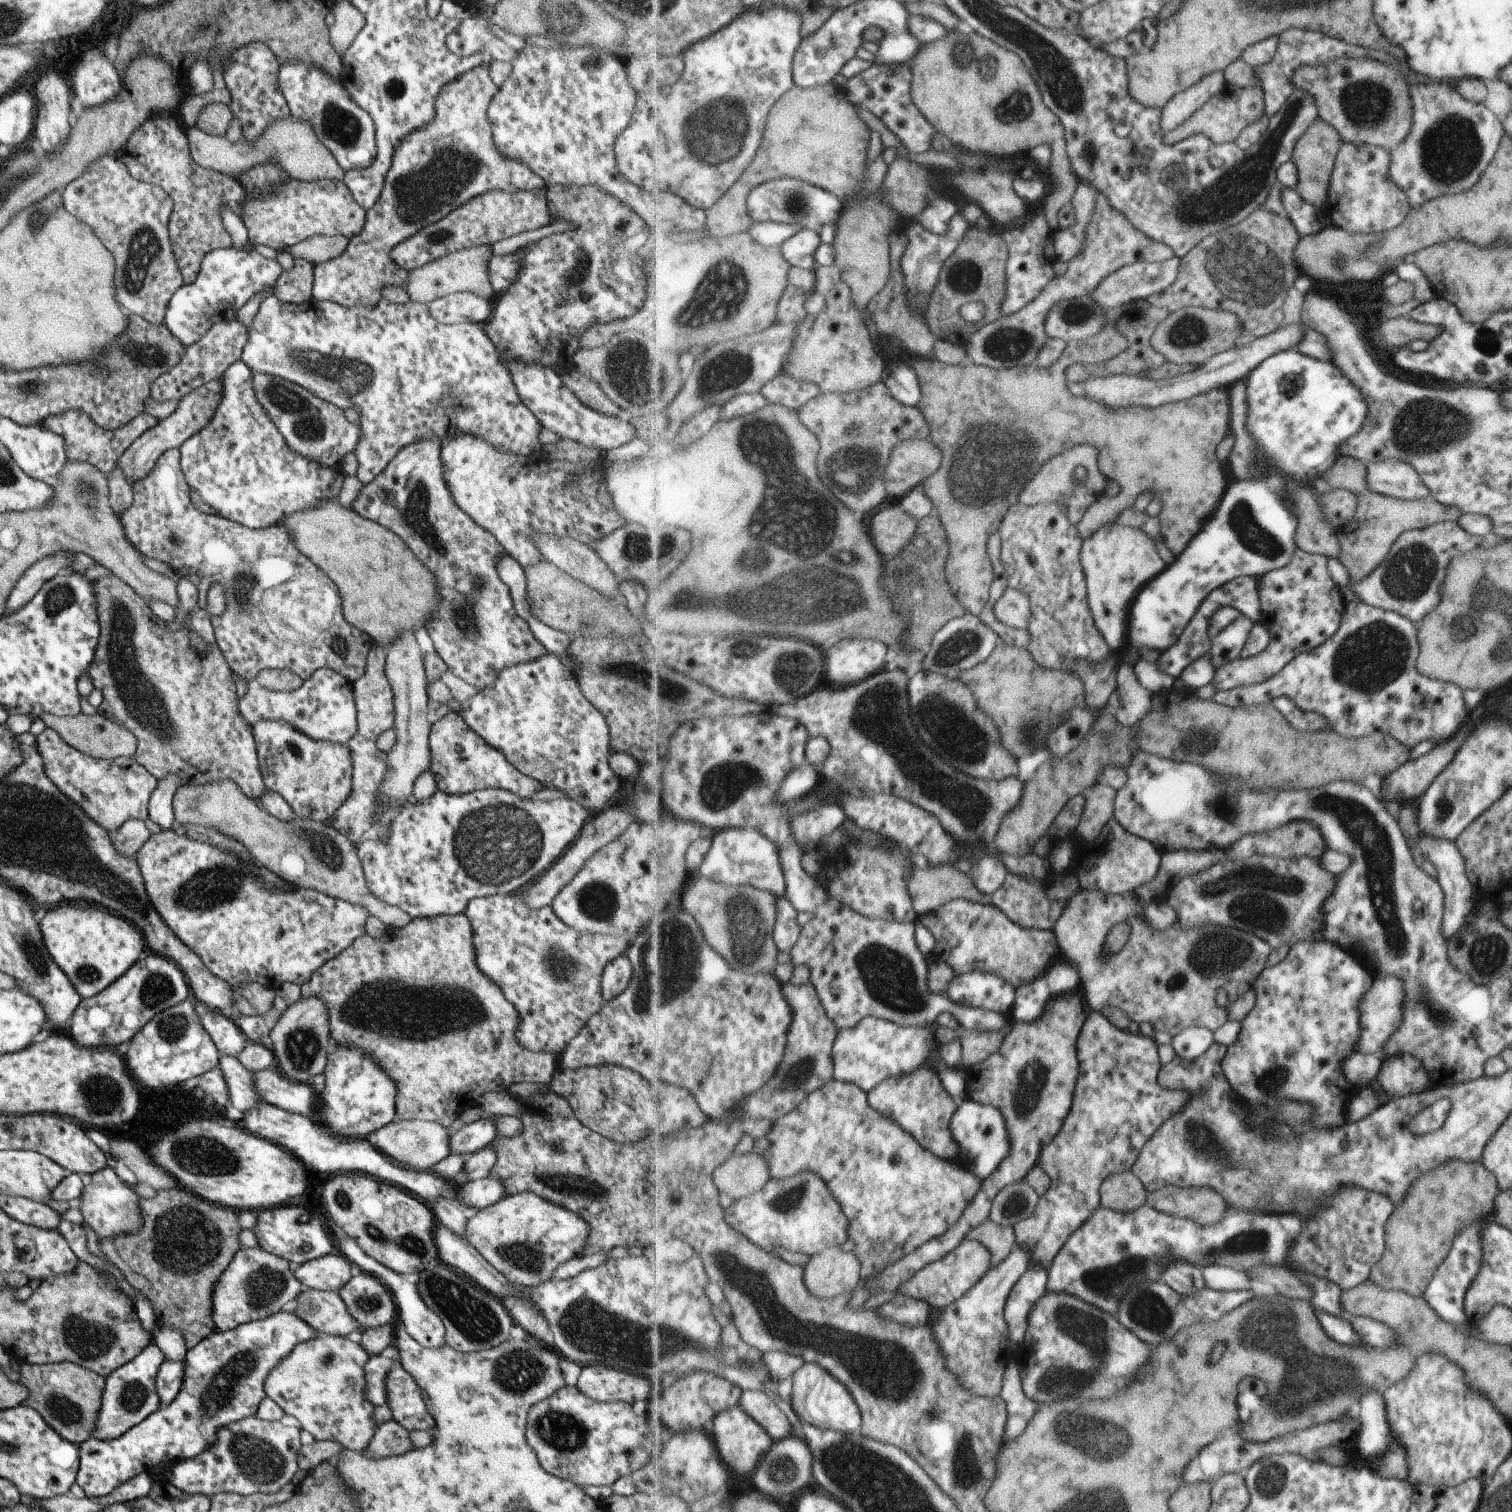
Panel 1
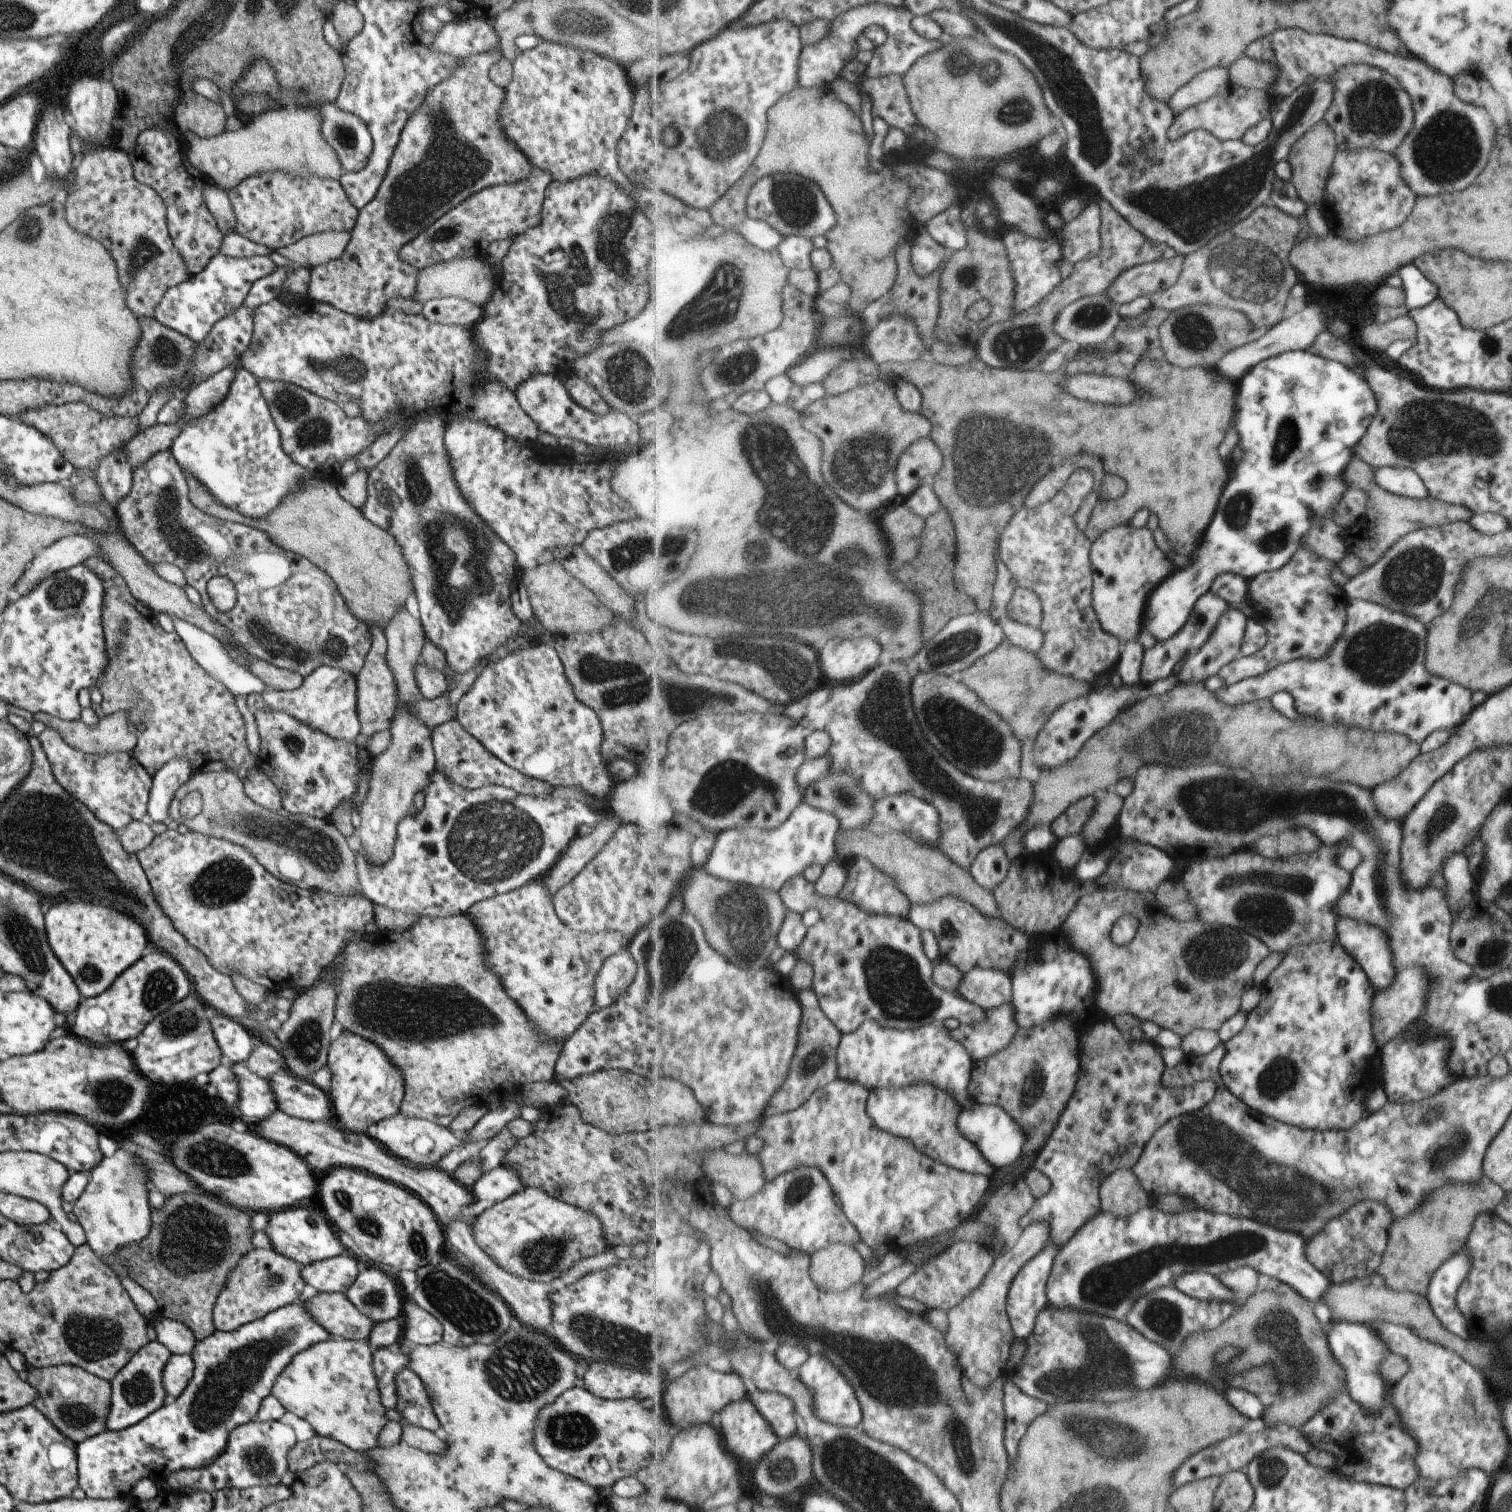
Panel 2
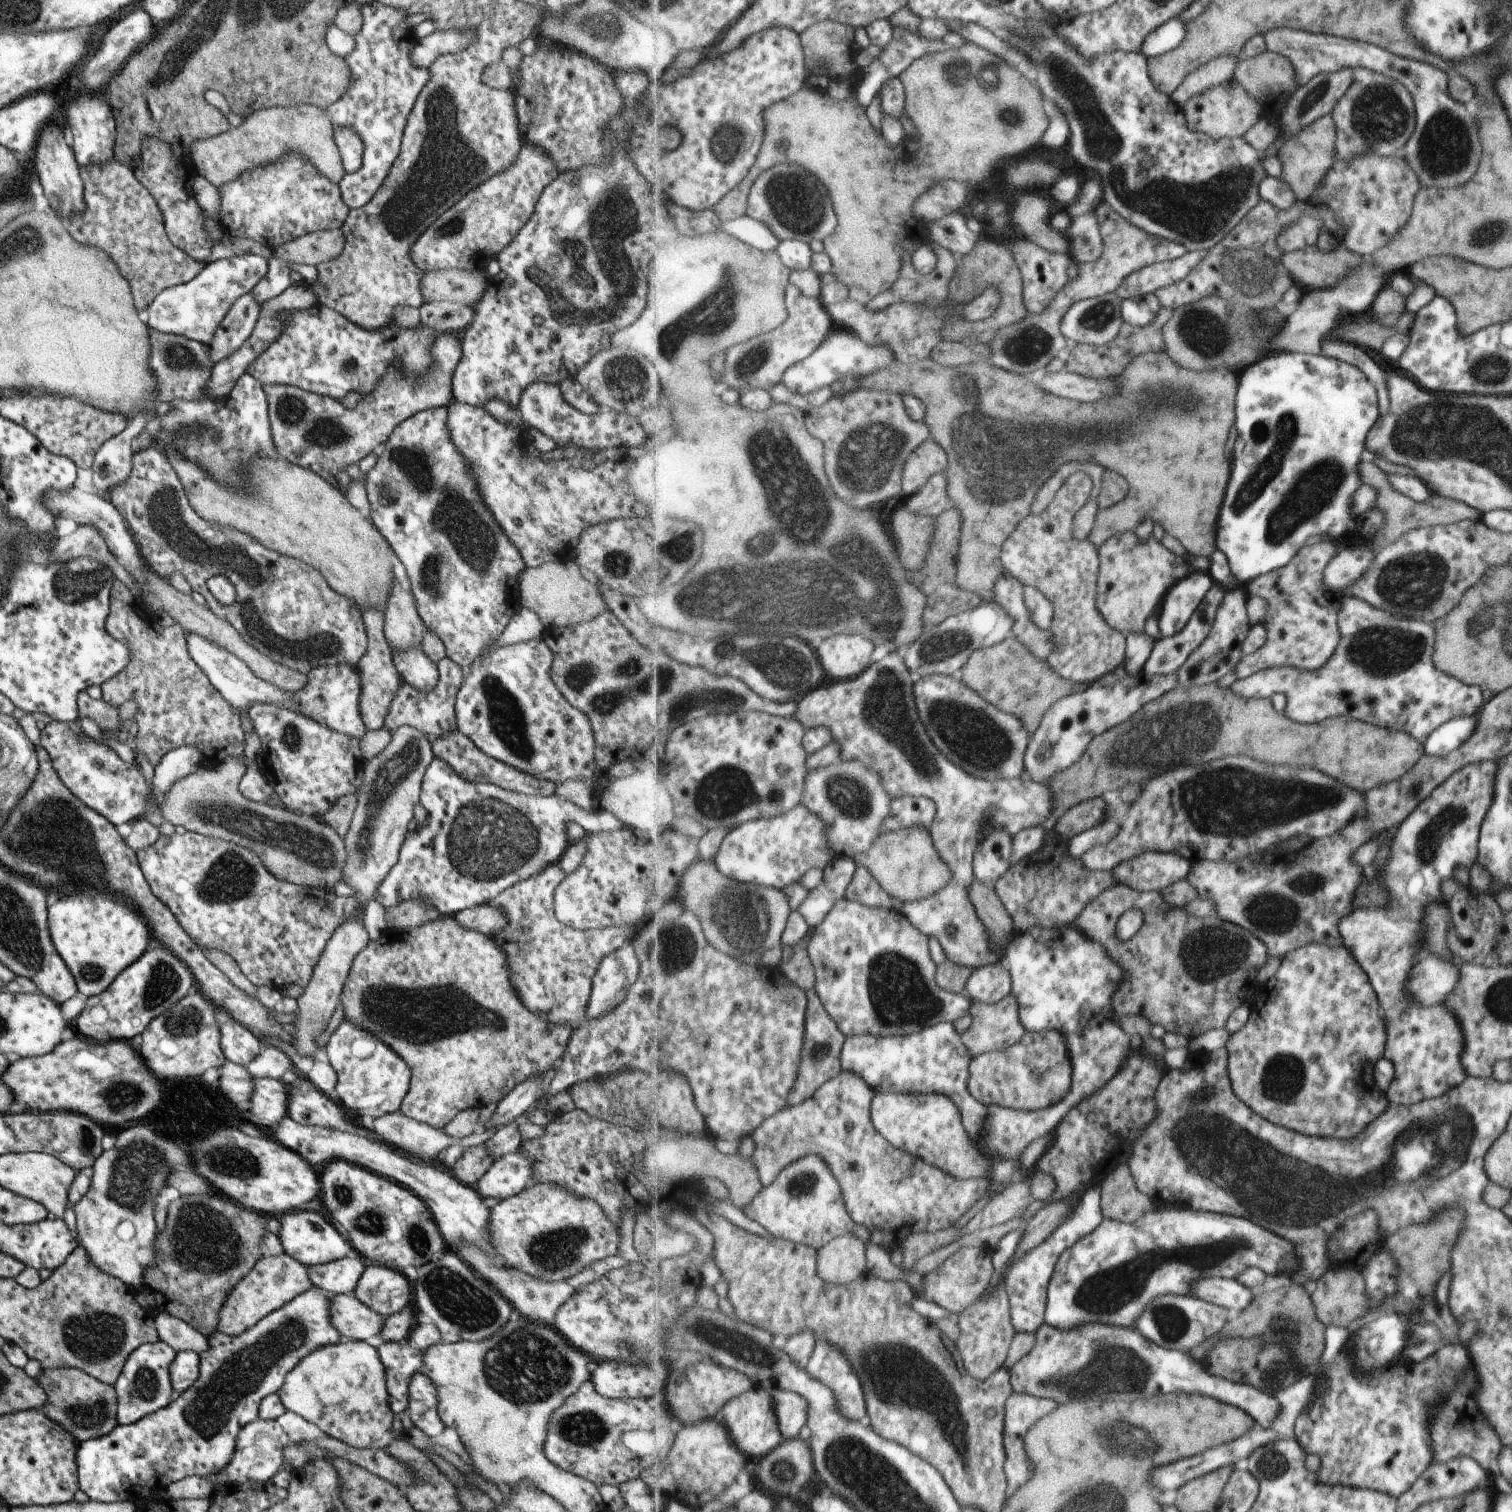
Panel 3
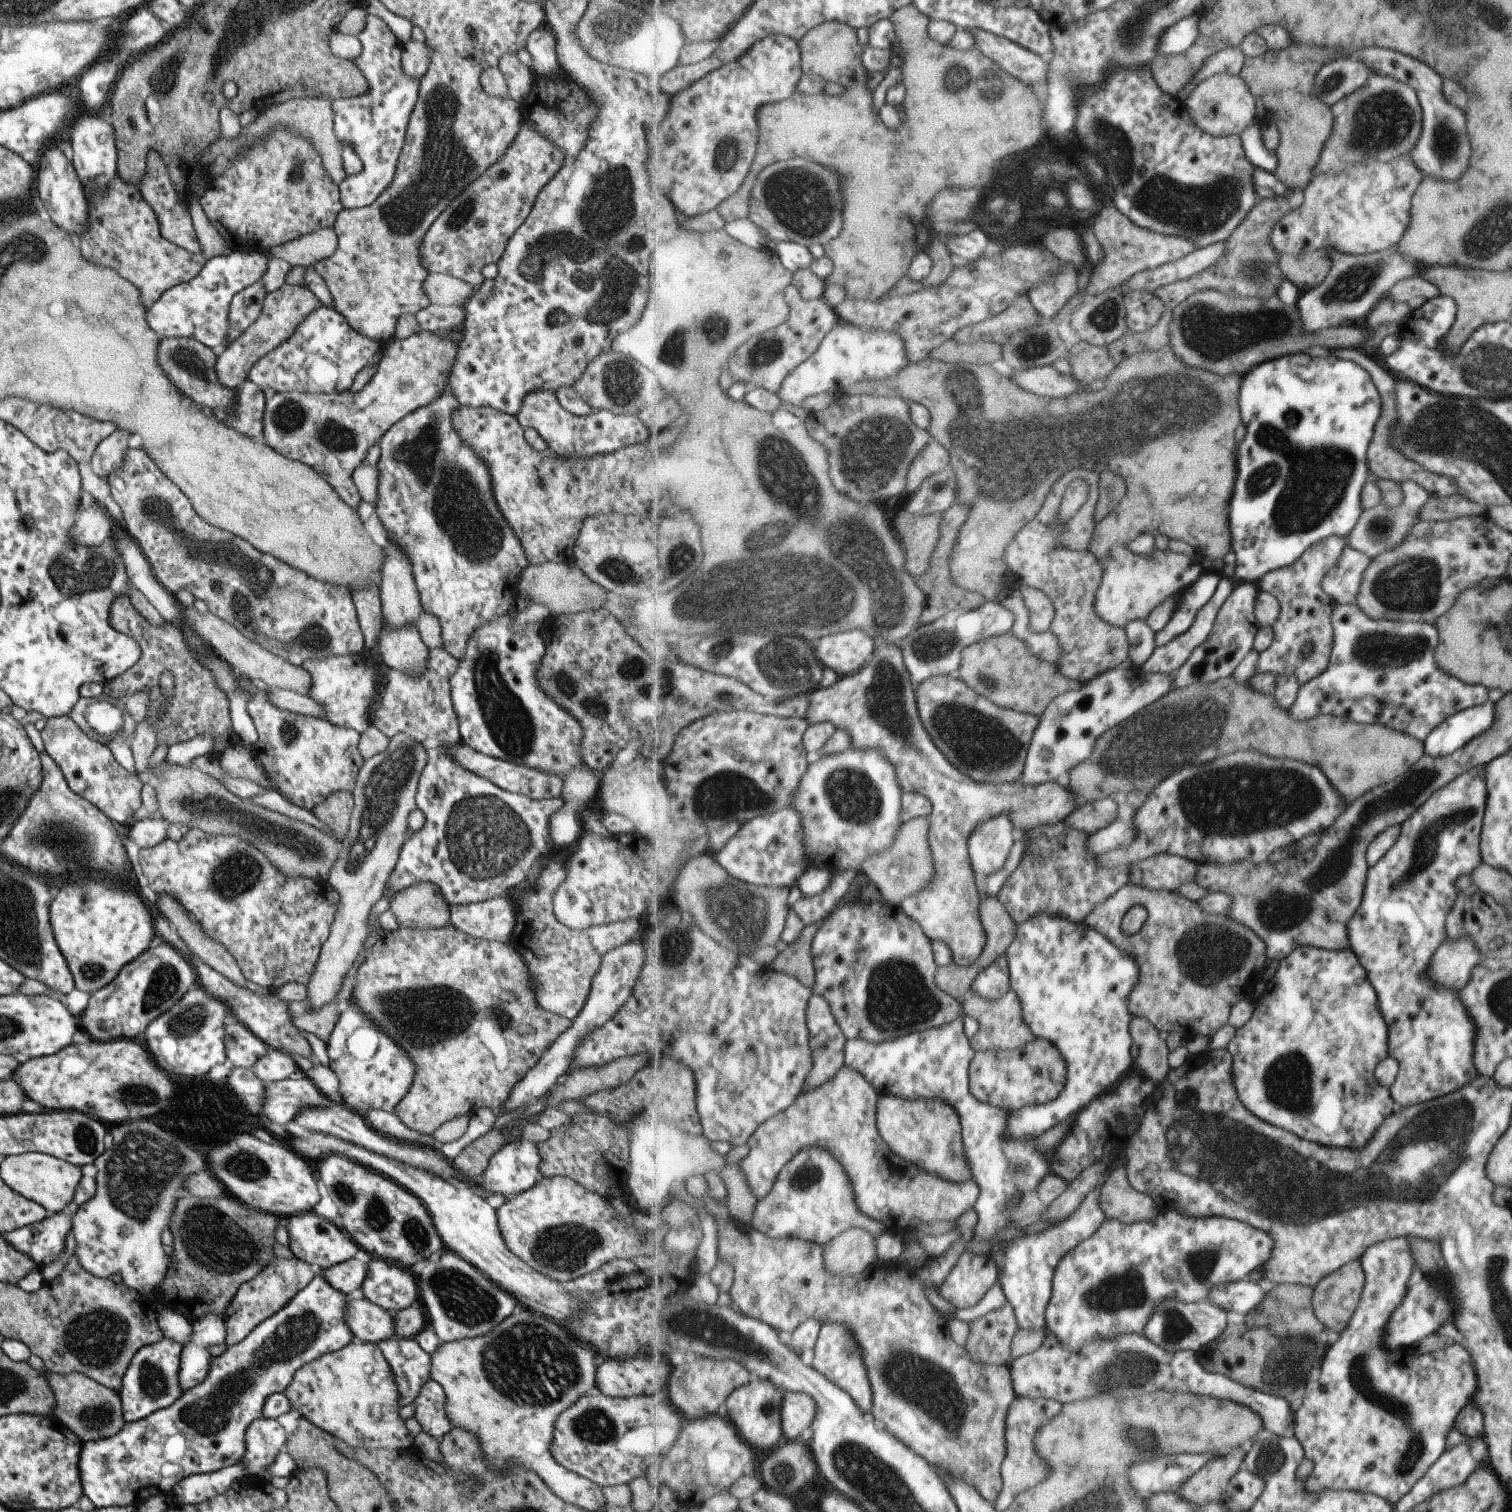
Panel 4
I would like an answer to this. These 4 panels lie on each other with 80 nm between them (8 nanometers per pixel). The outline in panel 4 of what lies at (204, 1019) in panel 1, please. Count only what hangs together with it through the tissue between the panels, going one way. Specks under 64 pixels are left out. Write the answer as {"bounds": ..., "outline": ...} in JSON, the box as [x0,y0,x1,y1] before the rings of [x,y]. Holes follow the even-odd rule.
{"bounds":[225,1024,268,1069],"outline":[[[225,1024],[225,1057],[233,1067],[252,1069],[264,1056],[268,1046],[254,1036],[243,1024]]]}

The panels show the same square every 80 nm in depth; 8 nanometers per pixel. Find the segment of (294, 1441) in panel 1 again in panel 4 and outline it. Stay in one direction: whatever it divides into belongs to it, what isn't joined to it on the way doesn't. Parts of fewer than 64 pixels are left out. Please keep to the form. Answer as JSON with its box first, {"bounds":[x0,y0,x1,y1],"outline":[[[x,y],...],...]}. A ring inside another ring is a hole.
{"bounds":[240,1417,285,1476],"outline":[[[260,1417],[253,1420],[245,1430],[245,1452],[240,1458],[243,1470],[248,1476],[263,1472],[285,1442],[285,1432],[276,1419]]]}

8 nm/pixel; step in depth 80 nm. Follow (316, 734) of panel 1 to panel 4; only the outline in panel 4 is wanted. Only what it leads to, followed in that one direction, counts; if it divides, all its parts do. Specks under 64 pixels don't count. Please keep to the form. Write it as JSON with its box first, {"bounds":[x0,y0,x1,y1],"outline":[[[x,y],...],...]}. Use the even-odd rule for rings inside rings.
{"bounds":[299,654,379,735],"outline":[[[341,654],[323,658],[307,658],[299,667],[304,669],[311,678],[311,686],[306,696],[313,698],[317,704],[323,706],[323,719],[329,724],[353,730],[361,735],[369,728],[369,702],[377,692],[379,680],[375,678],[373,668],[369,666],[369,656],[360,654]]]}

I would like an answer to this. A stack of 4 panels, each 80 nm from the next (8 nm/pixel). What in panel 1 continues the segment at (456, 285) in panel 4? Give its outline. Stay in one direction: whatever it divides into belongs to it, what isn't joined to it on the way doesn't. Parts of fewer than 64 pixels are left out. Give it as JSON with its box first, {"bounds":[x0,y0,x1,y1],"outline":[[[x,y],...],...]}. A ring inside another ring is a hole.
{"bounds":[404,245,495,304],"outline":[[[477,245],[466,249],[444,254],[441,258],[424,263],[423,266],[411,269],[406,278],[404,289],[408,300],[428,304],[456,289],[467,289],[477,296],[489,299],[495,296],[486,271],[491,256],[491,245]]]}

